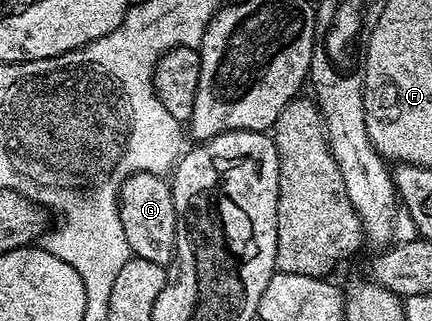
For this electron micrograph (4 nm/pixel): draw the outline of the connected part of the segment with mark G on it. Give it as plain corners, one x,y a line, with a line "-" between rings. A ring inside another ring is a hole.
131,174
120,186
120,215
126,240
133,255
165,268
176,254
176,213
167,177
159,174

